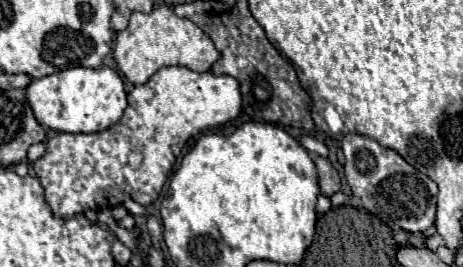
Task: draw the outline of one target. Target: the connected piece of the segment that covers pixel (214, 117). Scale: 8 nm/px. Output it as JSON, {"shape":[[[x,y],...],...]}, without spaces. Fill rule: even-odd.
{"shape":[[[160,68],[150,76],[146,84],[136,86],[128,94],[128,106],[118,124],[104,132],[94,134],[56,134],[46,140],[46,154],[34,162],[34,172],[44,188],[44,198],[52,212],[60,218],[72,218],[74,214],[84,214],[86,210],[104,210],[122,204],[124,200],[134,200],[138,204],[152,204],[160,192],[174,162],[188,138],[198,130],[226,124],[234,120],[242,110],[242,96],[236,78],[214,76],[212,72],[192,72],[188,68]]]}

